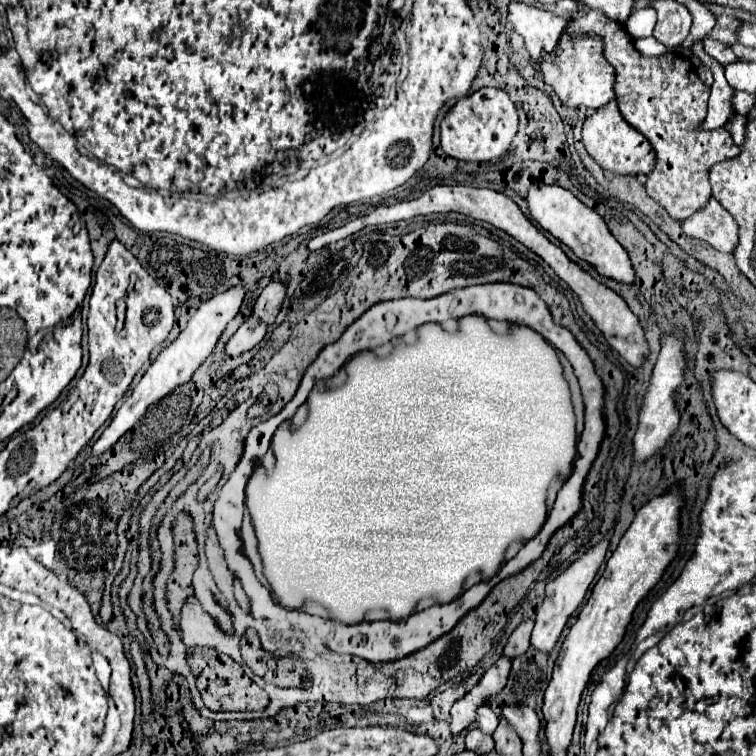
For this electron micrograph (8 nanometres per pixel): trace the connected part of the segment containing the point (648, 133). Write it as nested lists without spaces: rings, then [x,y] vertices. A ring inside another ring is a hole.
[[[580,6],[584,16],[574,16],[568,24],[568,34],[598,34],[604,38],[604,56],[616,70],[616,100],[624,120],[642,132],[654,152],[656,166],[648,174],[646,192],[660,202],[674,220],[684,220],[700,210],[710,200],[708,172],[716,162],[738,156],[728,130],[698,130],[706,118],[710,88],[700,82],[696,68],[678,54],[642,56],[622,24],[608,20],[600,10]]]

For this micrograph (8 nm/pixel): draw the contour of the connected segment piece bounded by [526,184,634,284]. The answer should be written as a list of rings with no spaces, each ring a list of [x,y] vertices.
[[[538,184],[538,186],[528,188],[526,204],[530,208],[532,218],[544,230],[548,230],[554,238],[558,238],[560,242],[570,246],[578,258],[590,262],[600,274],[616,278],[620,282],[628,282],[628,284],[634,282],[634,270],[628,260],[628,254],[622,248],[622,244],[612,236],[604,218],[596,210],[592,210],[584,202],[580,202],[570,190],[556,186],[556,184]]]

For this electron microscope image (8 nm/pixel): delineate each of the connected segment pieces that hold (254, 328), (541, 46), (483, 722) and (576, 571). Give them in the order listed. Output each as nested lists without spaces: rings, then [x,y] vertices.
[[[250,316],[246,318],[246,322],[234,332],[234,336],[226,342],[226,348],[224,352],[228,356],[240,356],[242,352],[248,352],[252,350],[266,334],[266,324],[264,322],[258,322],[256,316]]]
[[[524,2],[508,4],[508,22],[524,38],[524,44],[532,58],[538,62],[542,52],[552,52],[566,26],[566,20]]]
[[[484,704],[484,706],[480,706],[478,708],[478,718],[476,718],[476,724],[478,724],[478,728],[484,732],[484,734],[492,734],[494,732],[494,728],[496,728],[496,724],[498,724],[498,716]]]
[[[606,538],[604,542],[600,542],[598,546],[590,548],[590,550],[588,550],[582,558],[578,558],[576,562],[572,562],[572,564],[568,566],[568,570],[562,572],[556,580],[548,582],[548,586],[546,586],[546,598],[544,598],[542,606],[538,608],[538,614],[536,614],[536,620],[534,620],[536,624],[534,624],[532,638],[530,638],[530,642],[532,642],[532,646],[534,646],[536,650],[540,650],[540,652],[552,652],[552,650],[554,650],[554,646],[556,646],[556,642],[558,642],[562,630],[566,628],[566,624],[568,624],[568,620],[570,620],[570,616],[578,610],[580,602],[584,600],[584,596],[586,596],[586,592],[588,592],[588,586],[592,584],[592,580],[594,580],[594,576],[596,576],[600,564],[602,564],[602,560],[604,560],[604,556],[606,556],[606,550],[608,550],[608,538]]]

